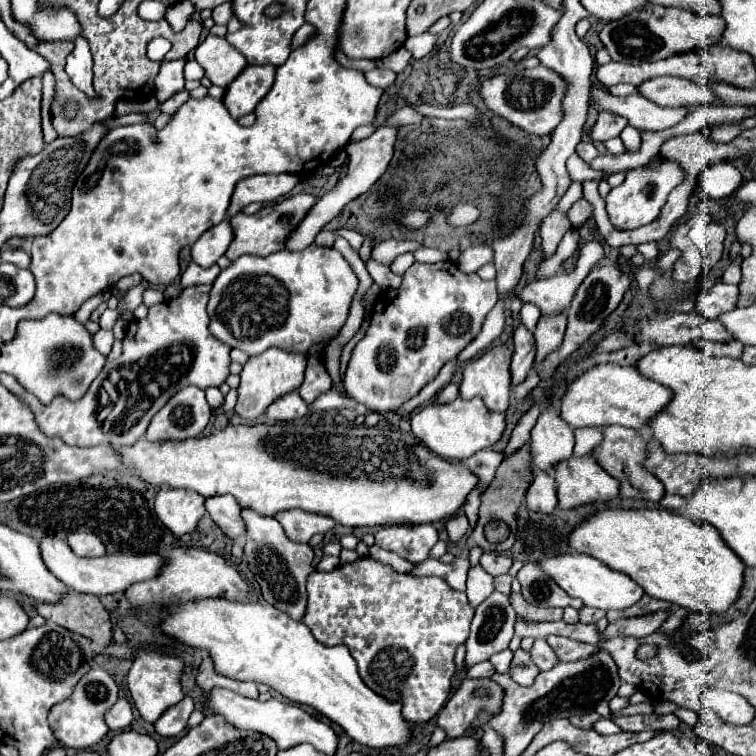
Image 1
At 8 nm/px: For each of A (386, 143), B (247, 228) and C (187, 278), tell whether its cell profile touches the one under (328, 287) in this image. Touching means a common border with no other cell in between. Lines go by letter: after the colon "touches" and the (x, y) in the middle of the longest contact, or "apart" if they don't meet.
A: touches (298, 249)
B: touches (256, 255)
C: touches (216, 277)

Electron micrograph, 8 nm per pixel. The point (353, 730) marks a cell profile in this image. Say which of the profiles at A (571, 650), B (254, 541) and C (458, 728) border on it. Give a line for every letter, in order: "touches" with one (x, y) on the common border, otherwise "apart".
A: apart
B: touches (284, 612)
C: apart

